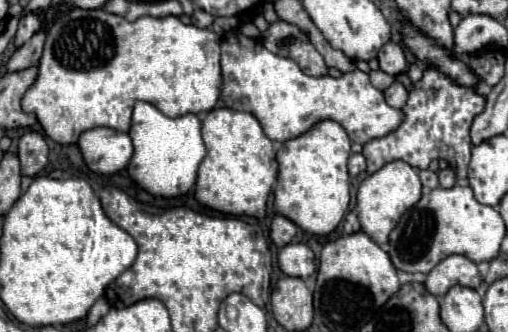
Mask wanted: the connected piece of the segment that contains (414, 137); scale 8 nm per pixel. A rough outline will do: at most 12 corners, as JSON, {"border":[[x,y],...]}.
{"border":[[426,68],[396,130],[364,144],[368,174],[444,158],[458,178],[486,98]]}

